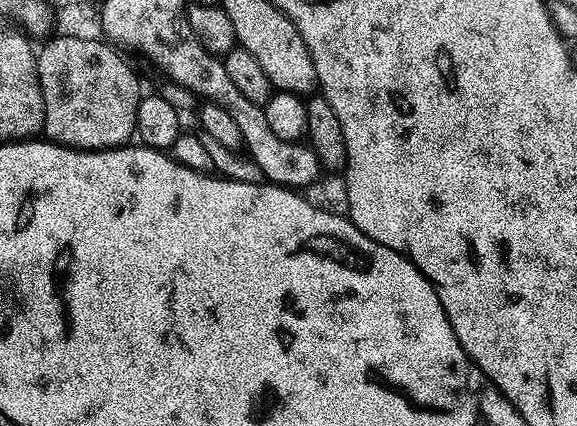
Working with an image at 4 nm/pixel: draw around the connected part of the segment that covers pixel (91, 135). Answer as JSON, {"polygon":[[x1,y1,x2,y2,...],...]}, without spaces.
{"polygon":[[61,35,35,55,45,110,43,135,60,147,110,151,112,147,126,146,137,129,137,114,143,98,141,83,121,51,104,38,96,38]]}

